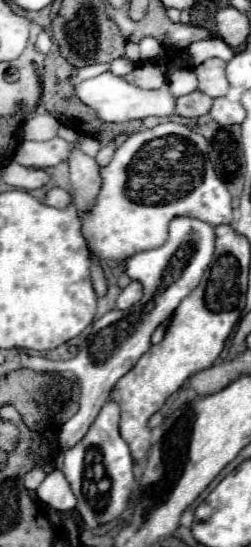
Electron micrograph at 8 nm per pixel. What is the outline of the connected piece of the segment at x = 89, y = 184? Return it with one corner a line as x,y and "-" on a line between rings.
60,127
58,137
72,143
72,151
70,151
70,157
68,157
70,183
72,183
72,189
74,189
72,195
74,195
76,207
80,211
86,211
90,207
90,203
94,201
94,197
98,195
98,189
100,189
98,163
78,149
78,133
74,129

